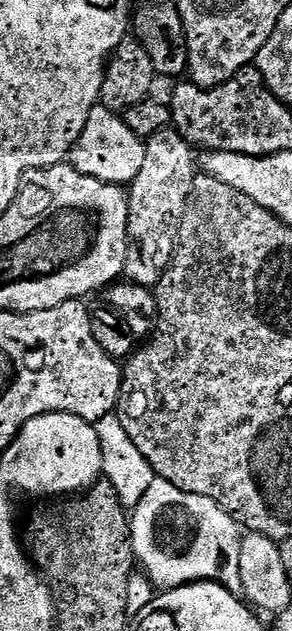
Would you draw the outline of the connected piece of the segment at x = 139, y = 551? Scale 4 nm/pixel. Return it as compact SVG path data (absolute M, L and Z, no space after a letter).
M156 477L133 508L130 522L133 556L144 565L159 590L194 582L218 582L235 595L242 593L242 529L212 498L188 494Z

